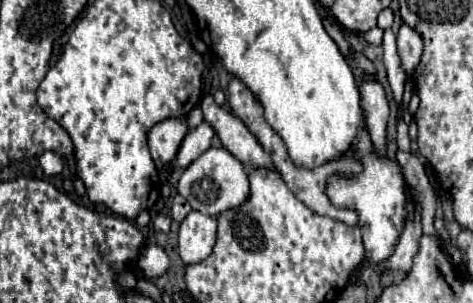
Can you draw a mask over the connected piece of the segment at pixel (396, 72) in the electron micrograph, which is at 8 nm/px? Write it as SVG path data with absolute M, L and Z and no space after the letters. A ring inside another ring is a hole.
M392 29L384 31L384 67L388 73L388 81L394 93L394 101L396 105L400 105L402 101L402 91L404 91L404 69L396 51L396 35L392 33Z

